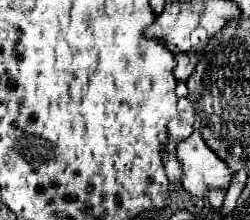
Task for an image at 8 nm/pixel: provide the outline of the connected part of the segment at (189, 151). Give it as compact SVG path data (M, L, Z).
M200 132L178 144L178 158L184 168L182 186L192 196L204 198L210 190L228 190L234 180L232 168L206 146Z

